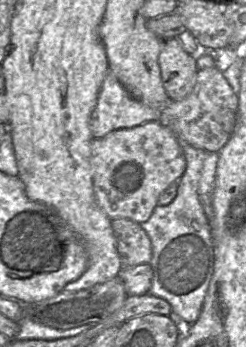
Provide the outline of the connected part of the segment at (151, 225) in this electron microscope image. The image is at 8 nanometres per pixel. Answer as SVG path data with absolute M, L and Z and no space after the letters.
M180 139L179 143L186 169L177 183L176 197L169 205L157 205L150 218L140 225L152 245L149 265L153 278L149 293L166 300L174 317L192 325L200 316L214 270L211 226L198 194L204 160L210 151L194 147Z

